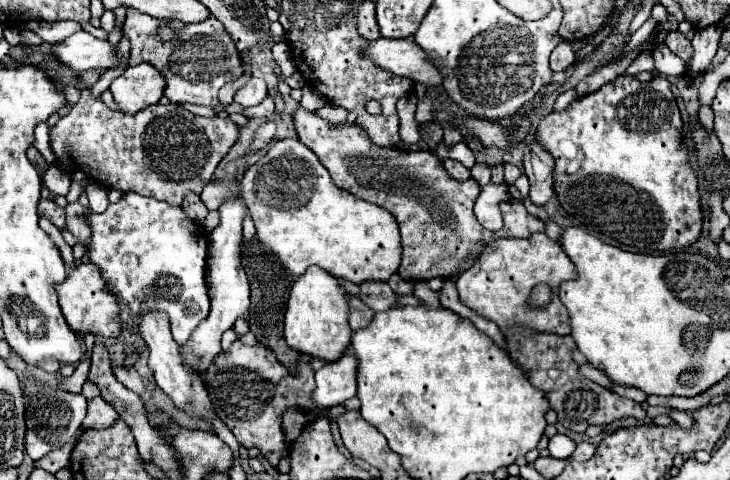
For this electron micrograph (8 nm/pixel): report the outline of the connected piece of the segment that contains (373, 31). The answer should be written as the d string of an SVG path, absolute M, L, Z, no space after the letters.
M373 1L361 3L361 11L359 11L359 17L357 17L357 29L359 29L359 35L365 37L367 41L381 39L379 25L377 25L377 19L375 19L375 3Z

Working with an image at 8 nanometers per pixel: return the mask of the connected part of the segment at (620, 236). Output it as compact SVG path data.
M621 75L601 89L575 99L567 109L543 117L537 135L555 157L555 193L571 217L605 243L639 253L665 253L693 245L703 229L699 183L691 169L681 129L683 121L671 93L671 81L655 77L641 83L631 75Z

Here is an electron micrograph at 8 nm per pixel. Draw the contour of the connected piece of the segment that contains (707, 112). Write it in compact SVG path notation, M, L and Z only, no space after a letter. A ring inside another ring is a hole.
M700 106L699 121L708 133L714 130L714 113L710 106Z

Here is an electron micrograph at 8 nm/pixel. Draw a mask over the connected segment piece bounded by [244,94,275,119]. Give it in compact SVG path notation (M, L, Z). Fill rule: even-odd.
M268 94L266 98L257 106L249 107L244 110L244 115L250 118L269 118L275 112L273 98Z

